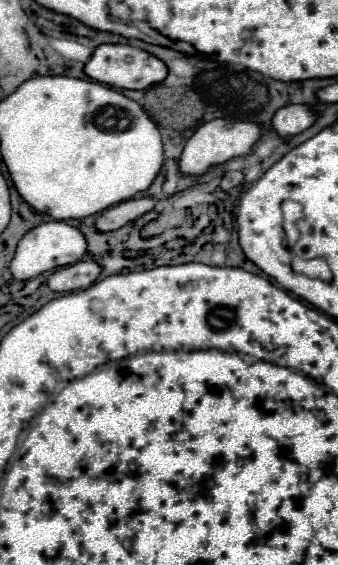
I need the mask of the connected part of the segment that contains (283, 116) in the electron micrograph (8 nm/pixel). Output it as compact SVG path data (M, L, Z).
M291 104L291 106L285 106L275 112L275 116L271 120L271 128L279 136L295 136L295 134L307 130L315 122L315 118L317 118L317 114L309 106Z

